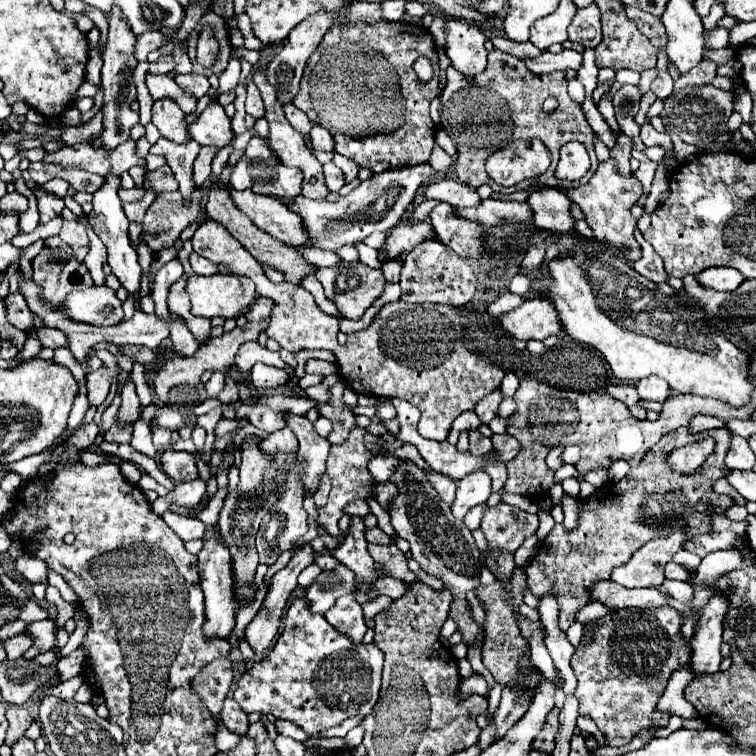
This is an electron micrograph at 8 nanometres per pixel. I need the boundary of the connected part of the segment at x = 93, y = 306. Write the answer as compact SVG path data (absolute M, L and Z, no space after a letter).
M106 285L74 291L62 305L66 305L70 319L88 325L116 325L124 317L122 301L116 297L116 291Z

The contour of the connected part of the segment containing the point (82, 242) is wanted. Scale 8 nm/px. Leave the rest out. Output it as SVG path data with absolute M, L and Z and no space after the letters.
M64 221L60 229L60 239L68 243L74 249L76 259L82 263L84 257L88 255L88 237L86 237L86 227L76 223L76 221Z

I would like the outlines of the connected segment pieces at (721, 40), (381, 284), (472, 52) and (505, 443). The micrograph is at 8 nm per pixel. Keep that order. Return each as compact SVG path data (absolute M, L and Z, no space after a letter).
M716 27L716 29L704 29L704 43L712 49L720 49L728 45L728 29Z
M340 263L334 267L318 267L316 277L324 285L326 297L332 299L338 305L342 317L348 317L348 319L360 319L364 311L382 295L386 287L382 269L372 269L362 263Z
M452 19L446 23L446 35L446 55L456 71L474 77L486 69L486 37L480 27Z
M502 433L502 435L492 435L492 445L494 449L498 449L498 453L502 453L502 459L508 463L510 459L514 459L514 455L518 455L518 451L522 449L520 441L516 437L512 437L510 433Z

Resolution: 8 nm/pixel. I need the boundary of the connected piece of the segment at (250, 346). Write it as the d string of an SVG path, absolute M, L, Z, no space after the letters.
M248 341L246 345L242 345L236 353L236 367L238 371L248 379L250 375L250 369L256 361L262 361L262 363L268 363L268 365L274 365L274 367L282 367L288 371L288 365L280 359L280 355L276 351L268 351L266 347L258 345L256 341Z

